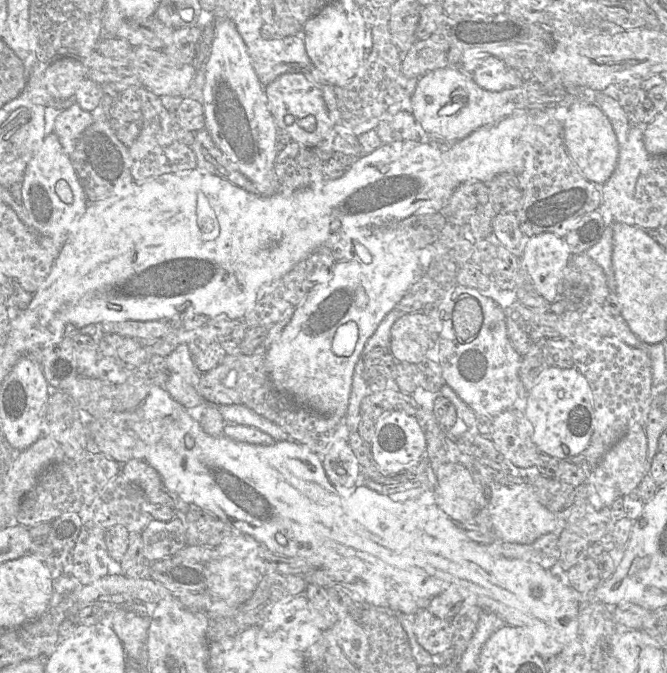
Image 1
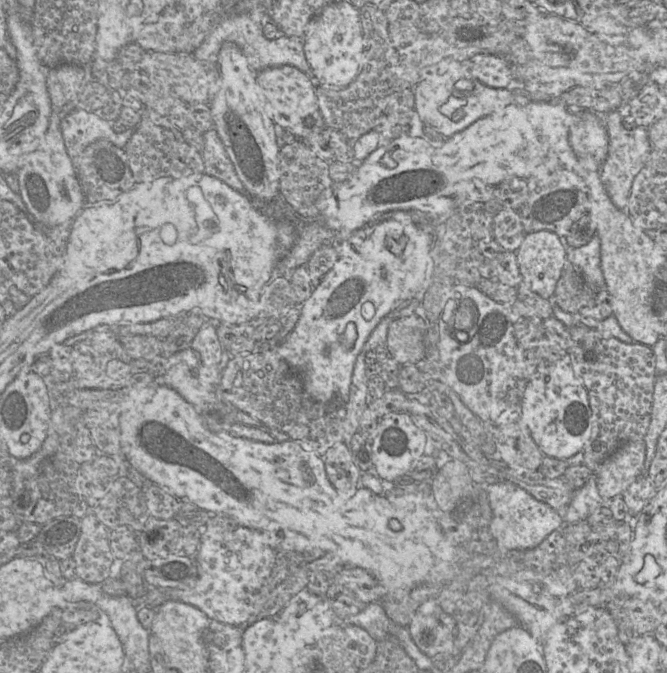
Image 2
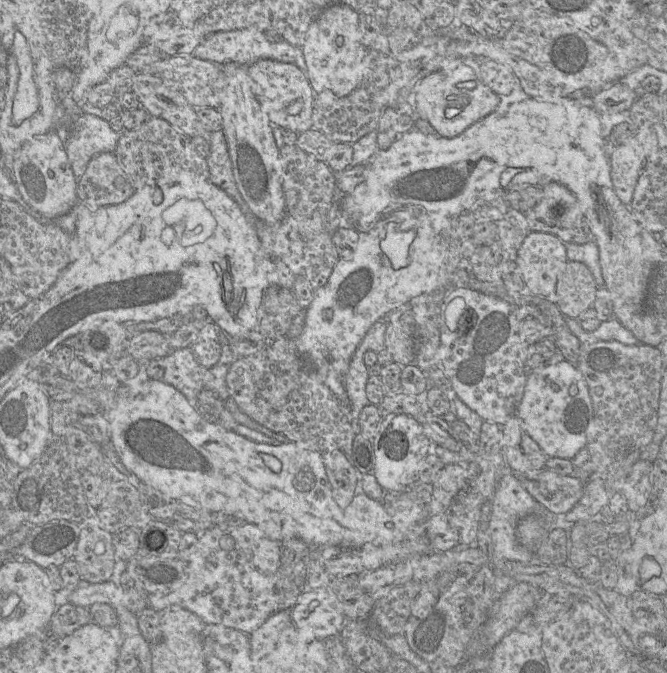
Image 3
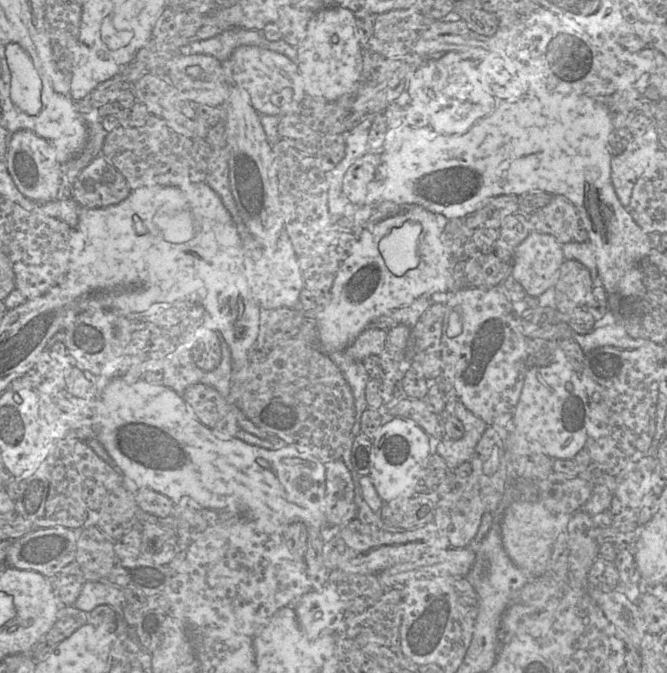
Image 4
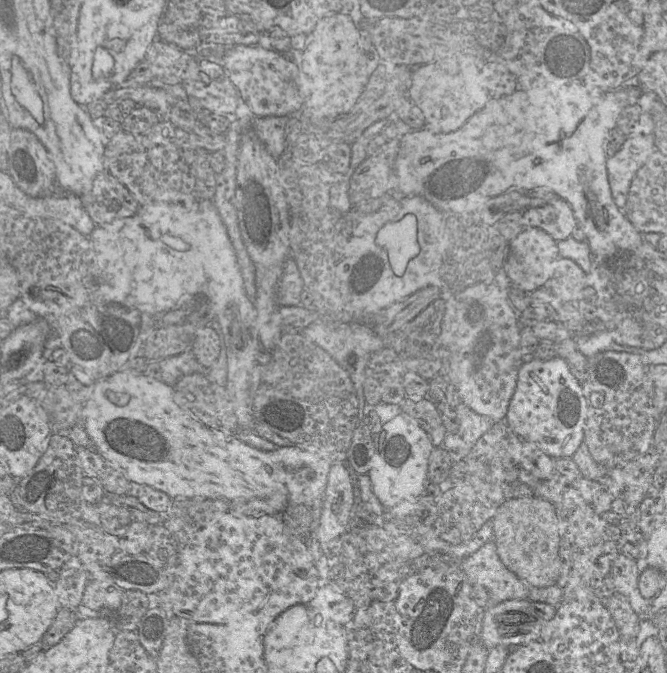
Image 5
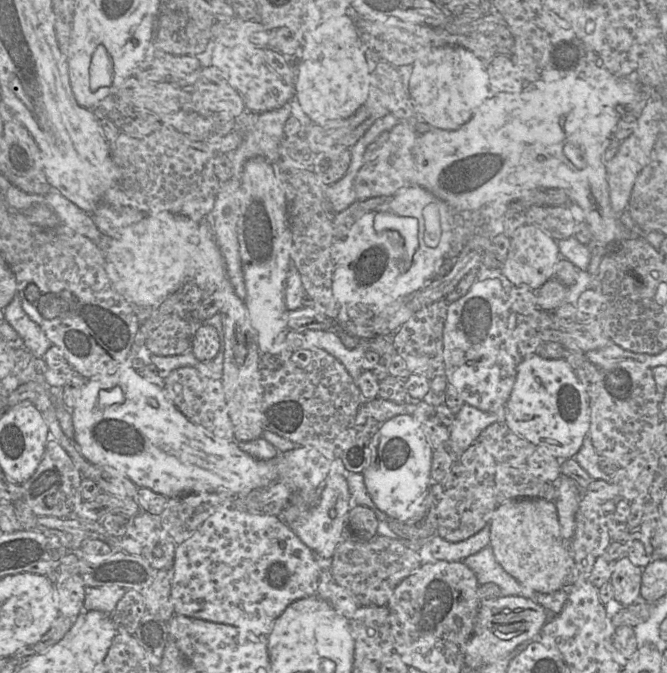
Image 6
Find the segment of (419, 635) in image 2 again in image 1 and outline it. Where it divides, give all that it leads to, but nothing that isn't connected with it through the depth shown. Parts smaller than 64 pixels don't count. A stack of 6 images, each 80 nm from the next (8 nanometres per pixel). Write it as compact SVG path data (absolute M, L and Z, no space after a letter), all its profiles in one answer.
M427 608L414 615L413 631L417 642L431 655L440 655L453 647L453 628L450 620L438 618Z

